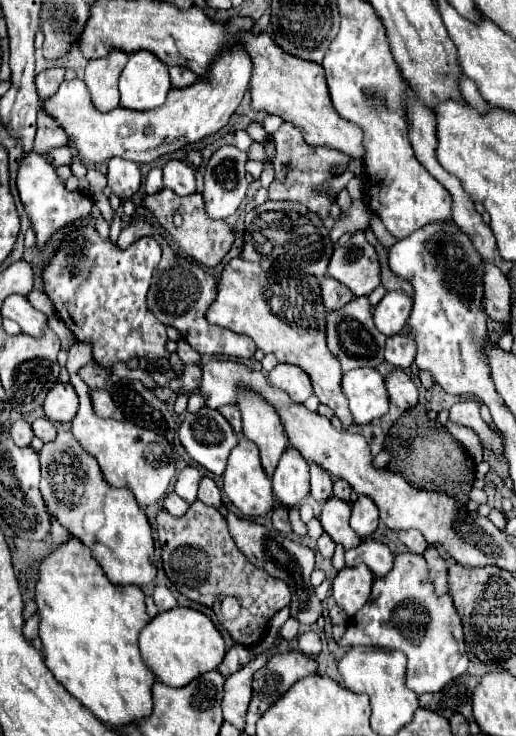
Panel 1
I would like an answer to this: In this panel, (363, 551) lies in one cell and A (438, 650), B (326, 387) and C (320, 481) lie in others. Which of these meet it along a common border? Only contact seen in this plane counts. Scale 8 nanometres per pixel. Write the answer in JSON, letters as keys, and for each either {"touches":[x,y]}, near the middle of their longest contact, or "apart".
{"A":{"touches":[389,571]},"B":"apart","C":"apart"}

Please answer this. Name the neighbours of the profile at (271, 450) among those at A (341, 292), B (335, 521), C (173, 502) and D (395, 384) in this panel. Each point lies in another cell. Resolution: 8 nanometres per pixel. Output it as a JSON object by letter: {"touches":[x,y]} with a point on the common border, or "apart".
{"A":"apart","B":"apart","C":"apart","D":"apart"}

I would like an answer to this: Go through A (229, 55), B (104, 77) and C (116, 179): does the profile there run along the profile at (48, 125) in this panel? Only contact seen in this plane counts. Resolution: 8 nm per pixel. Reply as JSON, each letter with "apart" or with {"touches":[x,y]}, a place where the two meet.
{"A":{"touches":[55,120]},"B":"apart","C":"apart"}

